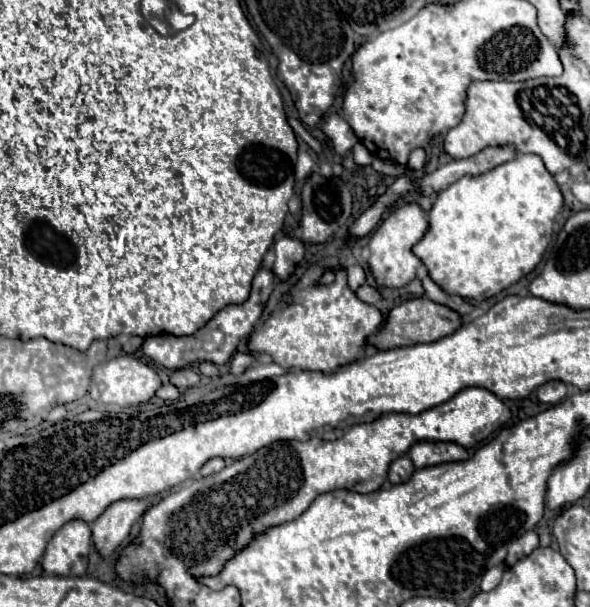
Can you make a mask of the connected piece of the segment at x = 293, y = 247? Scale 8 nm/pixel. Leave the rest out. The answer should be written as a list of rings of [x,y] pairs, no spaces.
[[[282,237],[282,239],[276,241],[274,251],[276,251],[276,261],[274,261],[272,273],[280,281],[286,281],[292,275],[294,267],[302,261],[304,251],[306,251],[306,245],[302,241],[296,241],[296,239]]]

